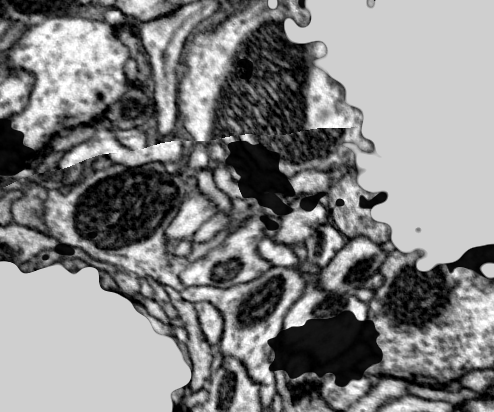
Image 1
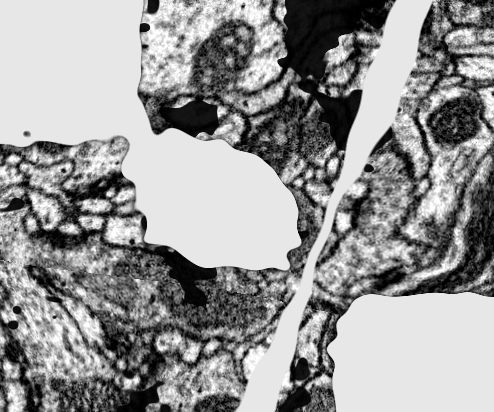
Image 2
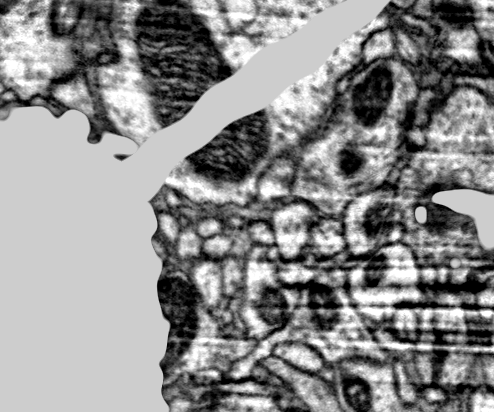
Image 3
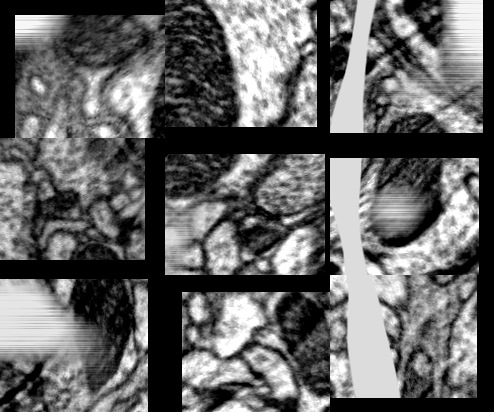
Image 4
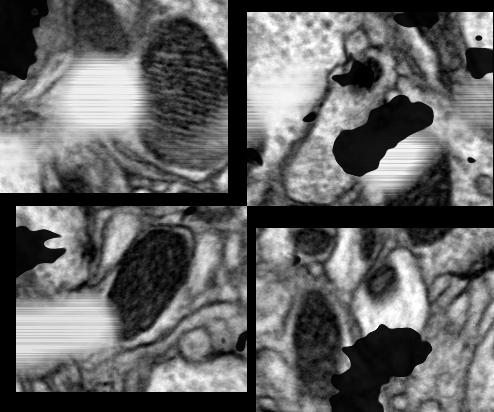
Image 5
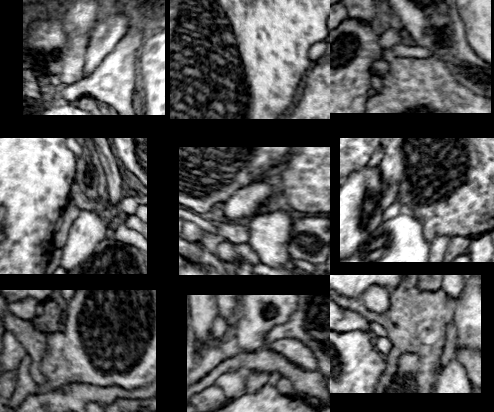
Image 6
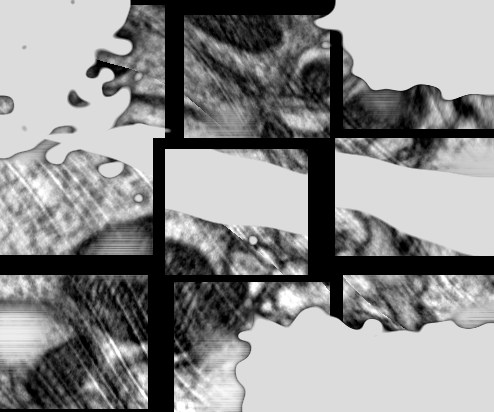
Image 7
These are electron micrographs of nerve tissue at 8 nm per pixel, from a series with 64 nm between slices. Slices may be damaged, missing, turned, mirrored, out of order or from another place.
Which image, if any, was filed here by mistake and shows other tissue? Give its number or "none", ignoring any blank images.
2

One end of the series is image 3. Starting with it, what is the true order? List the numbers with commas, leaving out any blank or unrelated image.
3, 1, 6, 5, 4, 7

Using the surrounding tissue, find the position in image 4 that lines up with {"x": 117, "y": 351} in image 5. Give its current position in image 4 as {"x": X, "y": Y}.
{"x": 94, "y": 396}

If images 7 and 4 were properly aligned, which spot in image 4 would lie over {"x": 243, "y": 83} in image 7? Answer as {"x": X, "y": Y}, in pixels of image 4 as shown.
{"x": 316, "y": 206}

